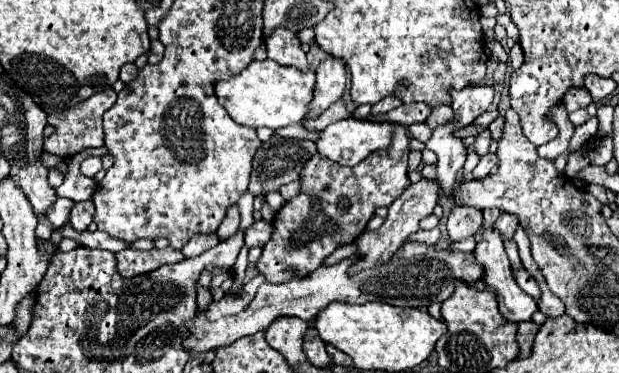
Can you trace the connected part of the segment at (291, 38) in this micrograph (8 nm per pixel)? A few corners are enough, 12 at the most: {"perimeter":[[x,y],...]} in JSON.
{"perimeter":[[276,27],[264,39],[268,59],[308,69],[300,39],[290,29]]}

